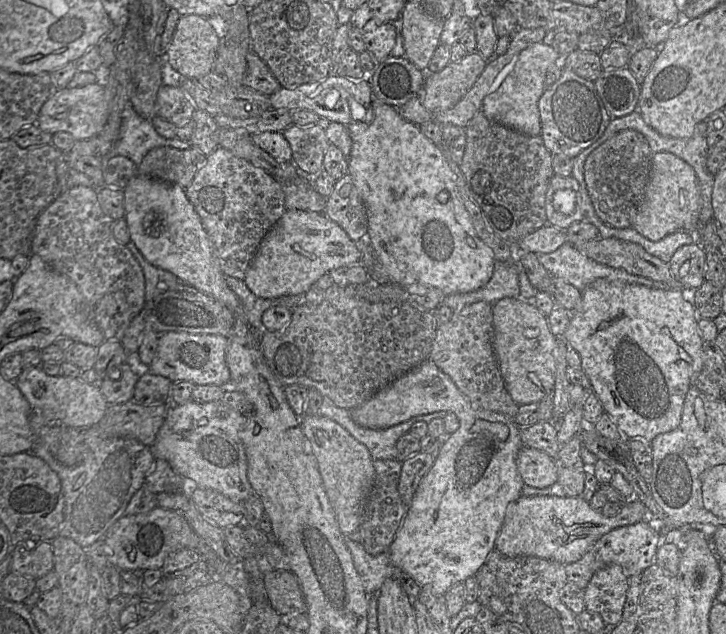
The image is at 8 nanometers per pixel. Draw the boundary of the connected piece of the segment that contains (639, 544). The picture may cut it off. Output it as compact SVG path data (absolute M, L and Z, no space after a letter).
M647 520L617 527L600 537L578 561L565 565L567 579L584 590L596 571L611 564L620 565L628 578L641 575L646 568L655 563L659 545L659 532L653 529Z

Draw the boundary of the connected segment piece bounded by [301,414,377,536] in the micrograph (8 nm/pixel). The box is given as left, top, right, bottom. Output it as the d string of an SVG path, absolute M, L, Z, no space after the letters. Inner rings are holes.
M321 415L301 417L301 427L315 455L340 531L353 534L363 522L365 506L377 473L368 448L334 420Z

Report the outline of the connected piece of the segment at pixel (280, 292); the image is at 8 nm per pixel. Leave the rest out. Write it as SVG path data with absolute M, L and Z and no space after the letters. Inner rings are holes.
M288 209L262 240L243 280L261 298L304 295L324 274L361 263L355 241L325 213Z

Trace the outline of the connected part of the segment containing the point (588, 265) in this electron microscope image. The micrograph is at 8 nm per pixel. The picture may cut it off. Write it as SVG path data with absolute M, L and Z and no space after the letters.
M567 242L553 252L535 254L550 275L563 279L581 292L598 279L612 283L640 284L656 289L672 289L666 283L632 275L621 268L612 268L596 262Z

